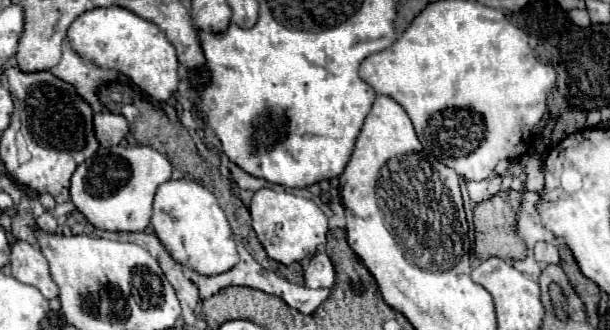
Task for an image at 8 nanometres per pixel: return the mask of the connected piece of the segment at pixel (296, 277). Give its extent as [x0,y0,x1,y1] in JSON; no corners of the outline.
[258,258,302,285]

